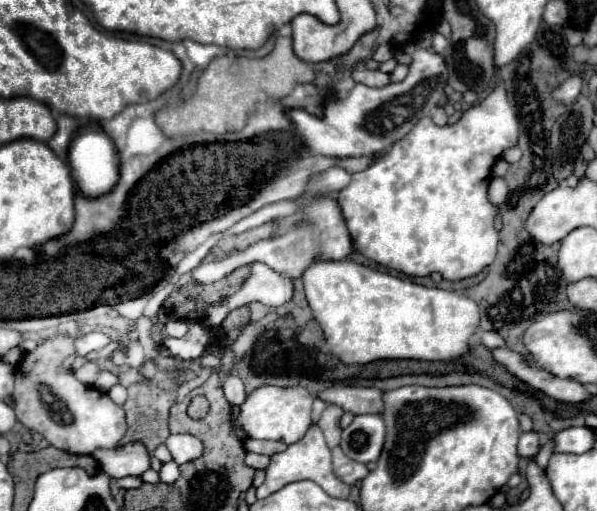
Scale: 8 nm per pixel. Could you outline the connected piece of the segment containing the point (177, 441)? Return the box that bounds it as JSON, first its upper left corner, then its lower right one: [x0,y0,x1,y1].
[165,434,203,464]

